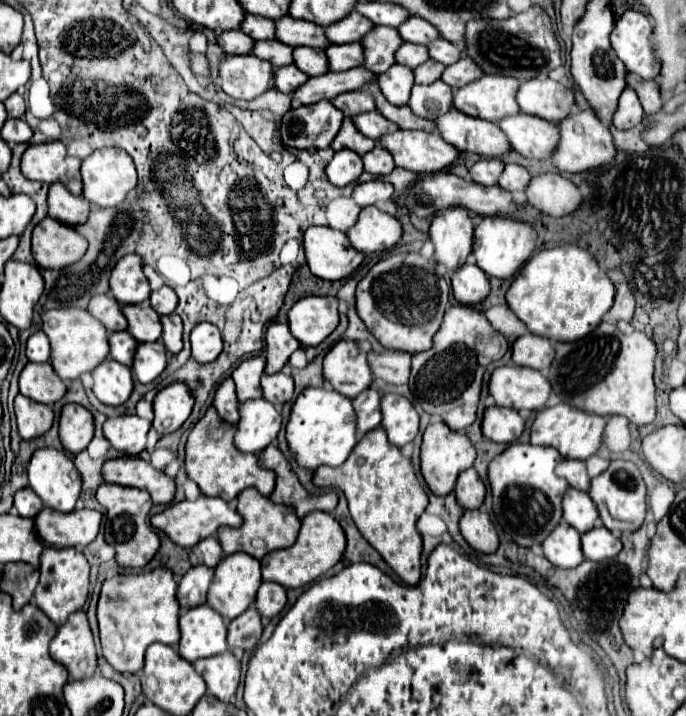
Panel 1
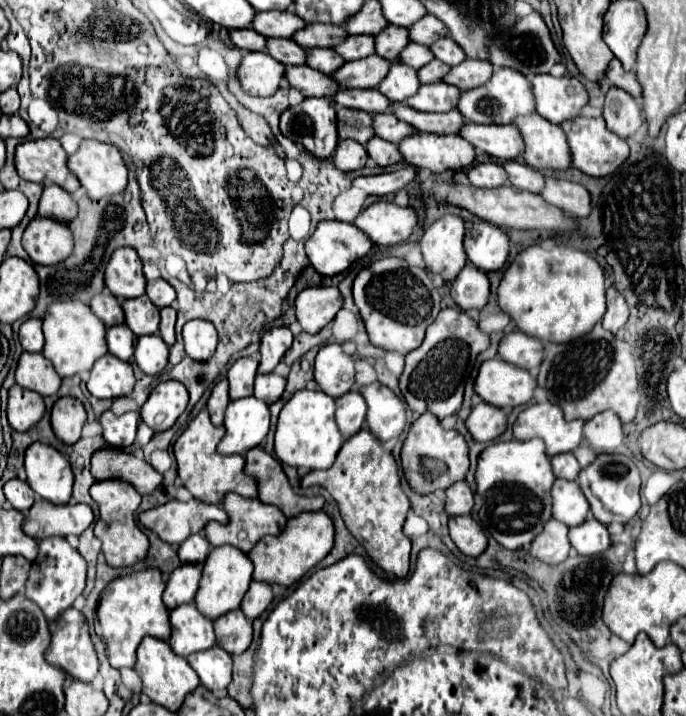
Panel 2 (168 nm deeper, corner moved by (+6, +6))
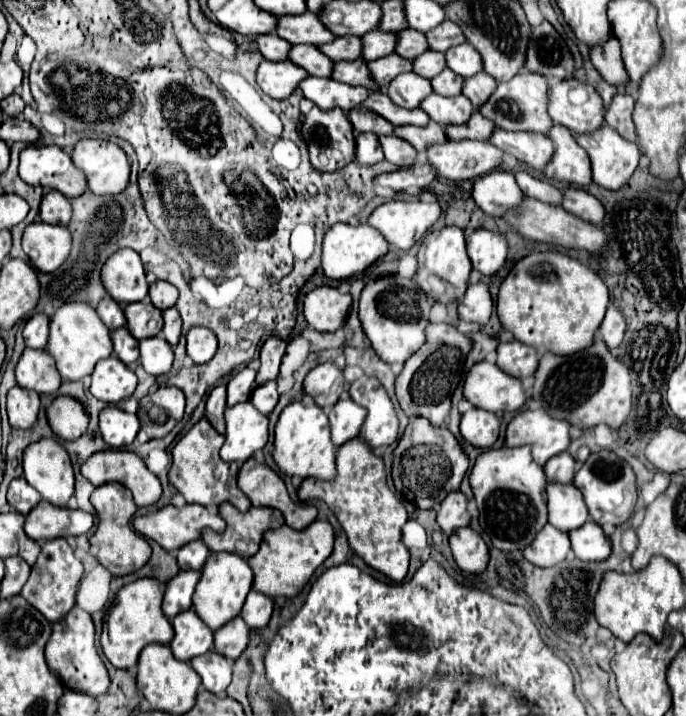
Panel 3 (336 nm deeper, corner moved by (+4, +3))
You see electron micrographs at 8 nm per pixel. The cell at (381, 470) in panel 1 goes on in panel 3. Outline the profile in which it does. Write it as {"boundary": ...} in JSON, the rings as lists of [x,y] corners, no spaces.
{"boundary":[[[350,439],[336,451],[336,477],[322,481],[308,477],[298,489],[300,501],[322,499],[334,511],[342,529],[348,535],[352,551],[356,551],[370,567],[388,575],[392,581],[402,581],[408,573],[410,553],[402,543],[402,525],[408,521],[408,511],[401,498],[388,487],[384,461],[376,457],[364,439]]]}

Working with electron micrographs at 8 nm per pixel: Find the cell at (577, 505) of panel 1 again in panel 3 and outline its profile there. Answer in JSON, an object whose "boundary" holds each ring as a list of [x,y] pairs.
{"boundary":[[[548,483],[548,523],[560,531],[572,531],[590,521],[582,493],[574,485]]]}

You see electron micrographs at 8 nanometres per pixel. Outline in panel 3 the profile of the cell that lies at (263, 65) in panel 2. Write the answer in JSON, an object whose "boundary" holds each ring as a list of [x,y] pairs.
{"boundary":[[[266,61],[258,65],[258,85],[272,99],[286,99],[308,73],[290,61]]]}

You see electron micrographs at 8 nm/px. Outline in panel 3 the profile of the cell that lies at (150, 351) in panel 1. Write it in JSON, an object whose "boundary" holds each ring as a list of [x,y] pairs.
{"boundary":[[[160,335],[140,341],[140,365],[150,375],[166,375],[172,367],[172,347]]]}

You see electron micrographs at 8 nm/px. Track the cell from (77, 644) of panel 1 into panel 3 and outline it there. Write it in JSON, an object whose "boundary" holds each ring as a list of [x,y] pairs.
{"boundary":[[[74,607],[62,621],[54,623],[44,655],[46,655],[46,663],[48,663],[50,671],[56,673],[68,689],[82,691],[82,693],[88,693],[94,697],[106,693],[110,679],[108,679],[108,671],[106,671],[104,663],[96,651],[94,623],[90,619],[90,613],[82,611],[80,607]]]}

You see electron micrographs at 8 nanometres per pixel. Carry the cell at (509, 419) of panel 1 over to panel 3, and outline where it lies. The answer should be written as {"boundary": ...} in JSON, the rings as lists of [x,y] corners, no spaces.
{"boundary":[[[470,409],[468,413],[462,415],[460,421],[460,433],[464,441],[482,449],[494,445],[494,441],[498,439],[498,429],[500,429],[500,419],[484,409]]]}

